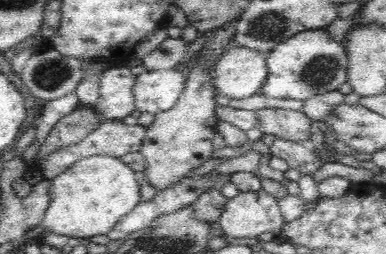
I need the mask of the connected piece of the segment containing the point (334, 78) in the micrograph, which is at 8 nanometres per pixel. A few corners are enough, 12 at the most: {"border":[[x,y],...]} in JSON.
{"border":[[306,30],[268,52],[259,93],[306,101],[347,80],[344,43]]}

